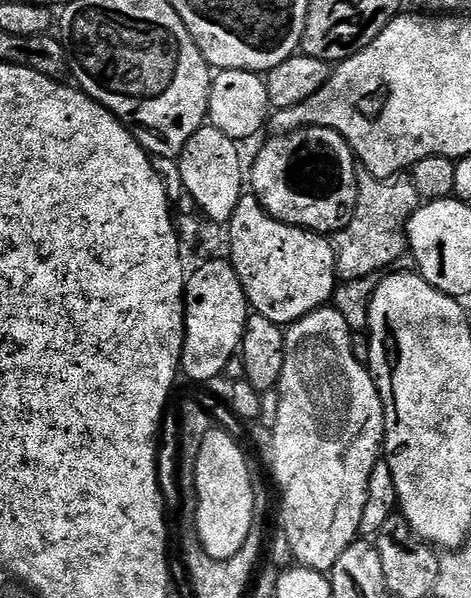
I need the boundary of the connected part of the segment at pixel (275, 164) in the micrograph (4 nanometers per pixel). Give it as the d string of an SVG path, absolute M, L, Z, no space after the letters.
M299 128L298 130L287 132L281 136L273 135L271 139L272 140L266 141L265 144L261 146L260 153L257 154L256 161L253 162L252 168L250 164L251 195L256 196L261 206L276 220L304 228L308 232L319 232L321 234L335 234L341 232L350 222L350 218L354 218L354 210L358 202L358 182L356 181L358 161L352 154L352 148L342 138L342 134L338 134L329 128Z

